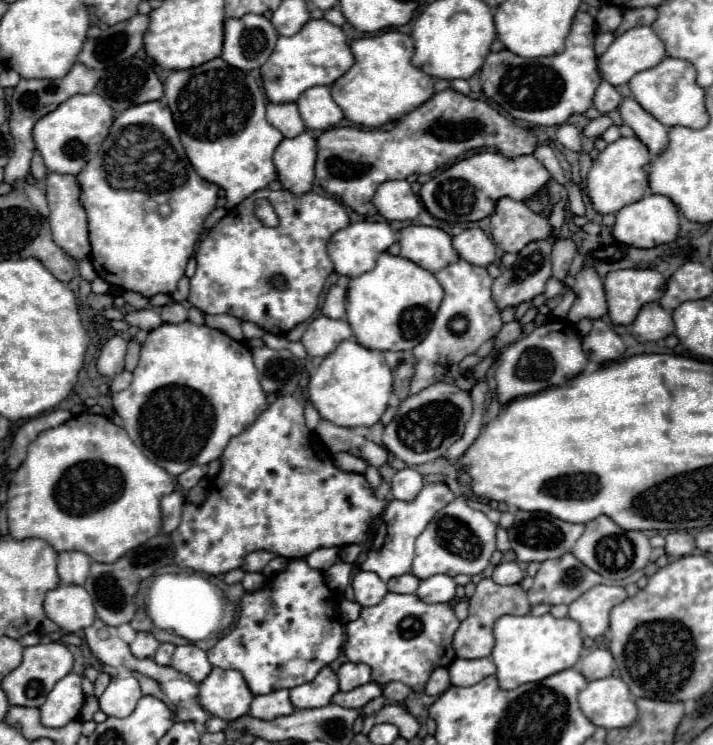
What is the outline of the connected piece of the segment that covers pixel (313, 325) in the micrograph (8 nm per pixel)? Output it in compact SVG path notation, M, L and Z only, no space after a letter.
M318 316L310 322L302 336L302 344L308 356L328 356L342 340L352 338L352 328L346 320L332 320L328 316Z

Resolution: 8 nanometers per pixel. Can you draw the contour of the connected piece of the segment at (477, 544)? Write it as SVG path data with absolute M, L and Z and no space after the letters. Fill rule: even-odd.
M456 498L446 508L442 508L430 520L426 530L418 536L412 574L418 576L420 580L430 578L434 574L476 576L488 566L494 550L496 550L496 526L488 520L484 512L470 508L464 498Z

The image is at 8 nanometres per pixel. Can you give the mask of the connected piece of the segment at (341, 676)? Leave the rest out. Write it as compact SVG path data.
M346 662L338 670L338 680L340 680L340 690L348 692L356 686L362 686L362 684L370 682L370 668L366 664Z

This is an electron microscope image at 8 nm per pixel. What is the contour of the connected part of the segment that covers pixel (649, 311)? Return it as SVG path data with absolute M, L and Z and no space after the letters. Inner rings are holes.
M658 302L646 304L632 324L632 336L638 342L654 342L670 334L674 334L672 314L666 312Z

